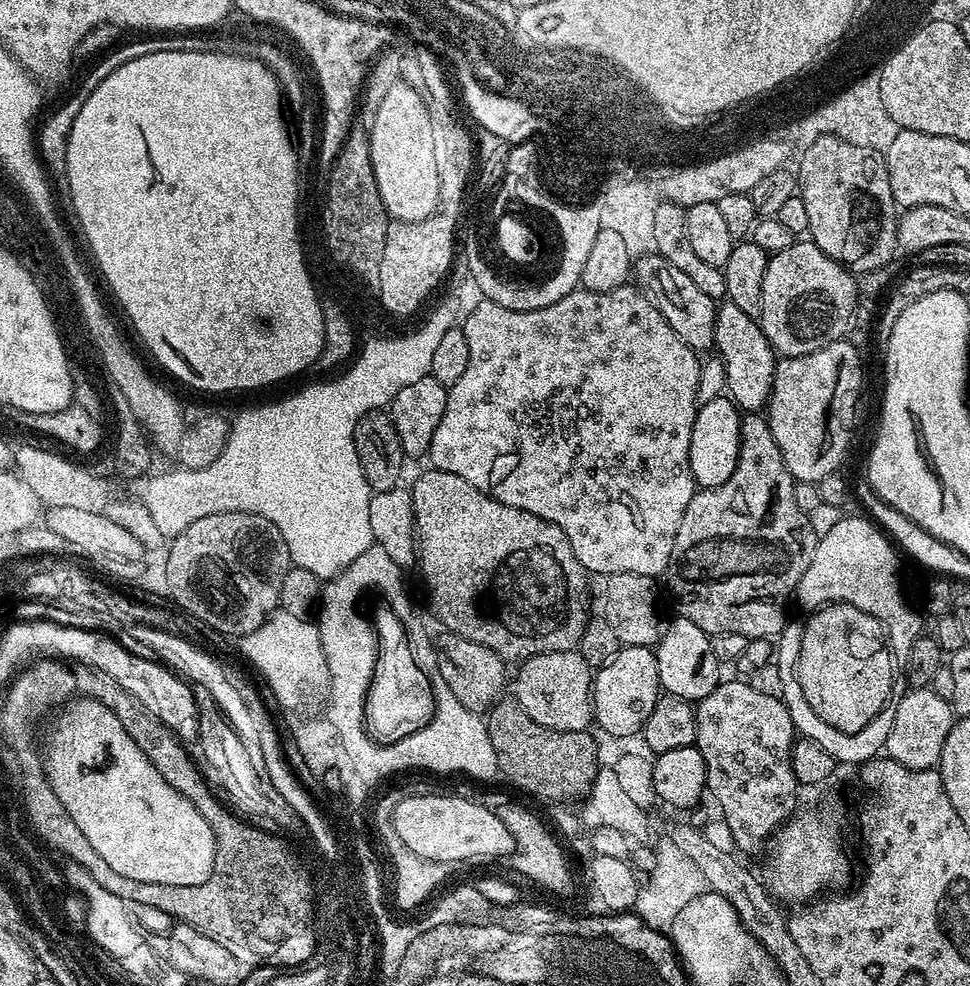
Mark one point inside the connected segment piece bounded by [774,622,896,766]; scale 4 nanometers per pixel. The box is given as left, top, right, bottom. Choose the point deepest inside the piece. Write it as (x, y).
(859, 747)

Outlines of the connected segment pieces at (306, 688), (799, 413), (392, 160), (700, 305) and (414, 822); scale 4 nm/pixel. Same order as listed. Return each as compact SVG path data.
M283 610L269 616L258 630L239 637L240 652L260 671L260 676L272 687L272 696L280 708L302 706L318 692L327 689L328 667L322 650L320 629L311 619L296 618Z
M841 338L810 354L777 359L766 417L778 450L782 450L782 462L786 462L793 480L816 484L841 467L840 459L849 447L844 440L824 440L824 408L828 408L832 392L844 392L844 384L836 384L836 380L860 379L856 376L856 361L861 358L862 352L848 338Z
M408 83L394 84L388 101L380 108L380 119L371 123L370 154L378 178L378 194L393 221L418 223L430 215L439 200L439 176L434 164L430 116L423 98Z
M649 254L635 261L634 280L641 289L646 290L646 295L657 310L670 322L670 330L686 342L693 350L700 348L711 349L716 342L716 310L717 301L712 300L687 274L682 274L678 266L666 262L666 258Z
M429 794L406 798L399 802L393 814L394 830L422 859L438 862L492 862L495 856L511 857L516 850L510 830L502 824L496 810L464 796Z

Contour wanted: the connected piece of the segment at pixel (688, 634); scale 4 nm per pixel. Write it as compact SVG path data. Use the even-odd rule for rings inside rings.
M677 615L675 619L669 624L667 621L654 645L660 687L667 695L698 702L721 683L722 664L716 659L712 649L712 637L708 633L698 630L698 626L694 626L694 622L690 622L685 616Z

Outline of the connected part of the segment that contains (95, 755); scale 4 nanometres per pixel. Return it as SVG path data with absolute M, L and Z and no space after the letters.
M72 698L59 709L60 717L56 720L56 729L48 736L48 749L42 755L44 772L48 776L50 786L54 794L58 794L58 802L66 806L66 814L74 818L78 825L78 830L86 834L86 839L94 850L98 850L98 855L108 863L118 874L125 878L134 878L134 882L162 882L162 886L198 886L208 880L213 879L215 870L215 836L212 828L207 825L206 819L194 808L194 803L187 800L182 793L179 793L174 786L170 786L162 774L151 764L150 759L138 748L133 738L126 734L125 727L118 720L114 710L108 708L98 698Z

